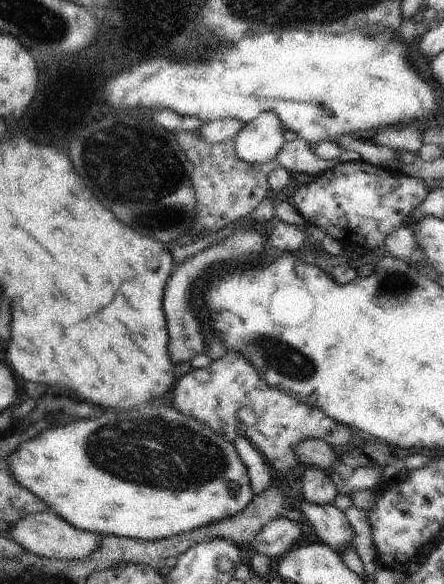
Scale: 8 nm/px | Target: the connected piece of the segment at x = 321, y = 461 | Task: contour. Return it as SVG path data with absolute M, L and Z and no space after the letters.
M323 439L301 441L297 447L293 447L293 453L297 461L305 467L319 467L328 471L339 470L342 467L332 446Z

